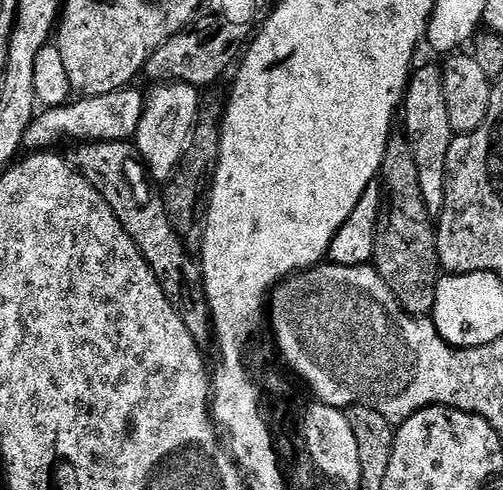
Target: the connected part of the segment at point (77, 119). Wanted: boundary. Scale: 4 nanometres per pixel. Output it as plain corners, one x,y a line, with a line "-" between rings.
129,86
119,88
117,92
110,94
76,98
57,108
44,108
39,114
33,116
30,126
26,130
24,148
28,150
52,150
55,149
55,144
60,144
63,140
68,140
67,142
87,142
89,140
131,141
138,130
138,122
142,122
145,99
146,96
143,91
140,93
136,86

